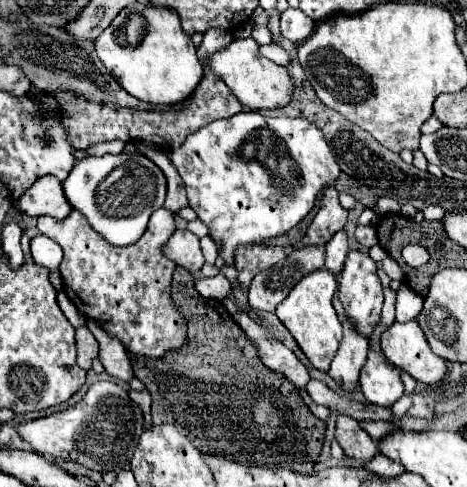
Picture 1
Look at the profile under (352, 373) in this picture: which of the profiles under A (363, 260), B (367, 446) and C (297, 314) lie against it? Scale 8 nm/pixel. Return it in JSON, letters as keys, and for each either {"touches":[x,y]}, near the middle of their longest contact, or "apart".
{"A":{"touches":[350,317]},"B":"apart","C":{"touches":[341,328]}}

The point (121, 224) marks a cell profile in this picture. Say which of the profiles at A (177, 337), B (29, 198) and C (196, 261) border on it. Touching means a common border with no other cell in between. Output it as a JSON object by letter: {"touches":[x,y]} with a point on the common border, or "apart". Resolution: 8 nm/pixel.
{"A":{"touches":[106,239]},"B":{"touches":[66,196]},"C":"apart"}

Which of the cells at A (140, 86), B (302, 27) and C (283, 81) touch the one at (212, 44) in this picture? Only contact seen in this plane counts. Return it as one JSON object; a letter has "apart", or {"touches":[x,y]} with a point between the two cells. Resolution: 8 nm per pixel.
{"A":{"touches":[197,55]},"B":"apart","C":{"touches":[216,50]}}

